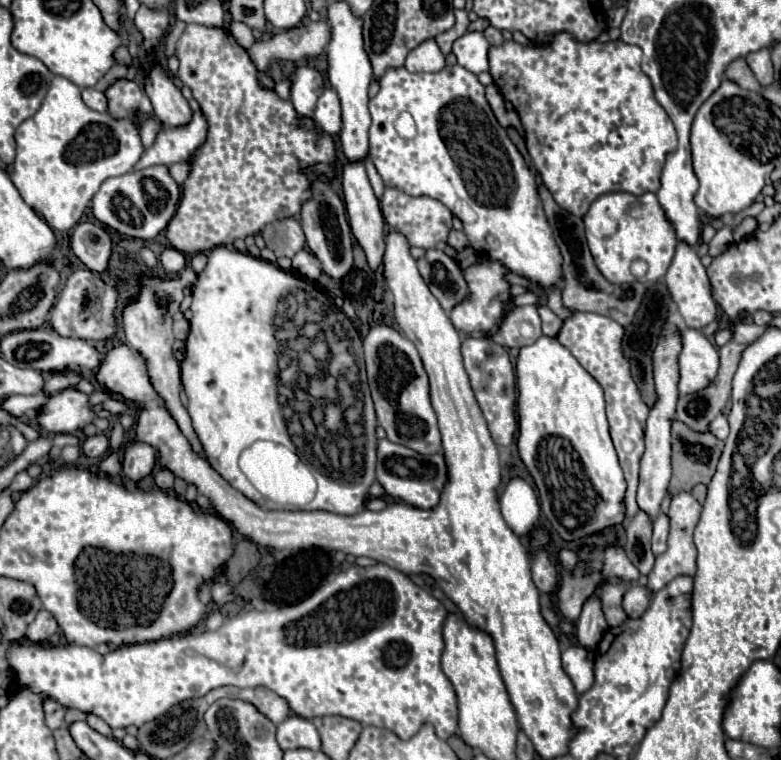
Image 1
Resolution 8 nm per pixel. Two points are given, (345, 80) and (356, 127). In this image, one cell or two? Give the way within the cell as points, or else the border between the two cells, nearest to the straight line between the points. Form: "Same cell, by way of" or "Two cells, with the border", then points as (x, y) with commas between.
Same cell, by way of (350, 118)

